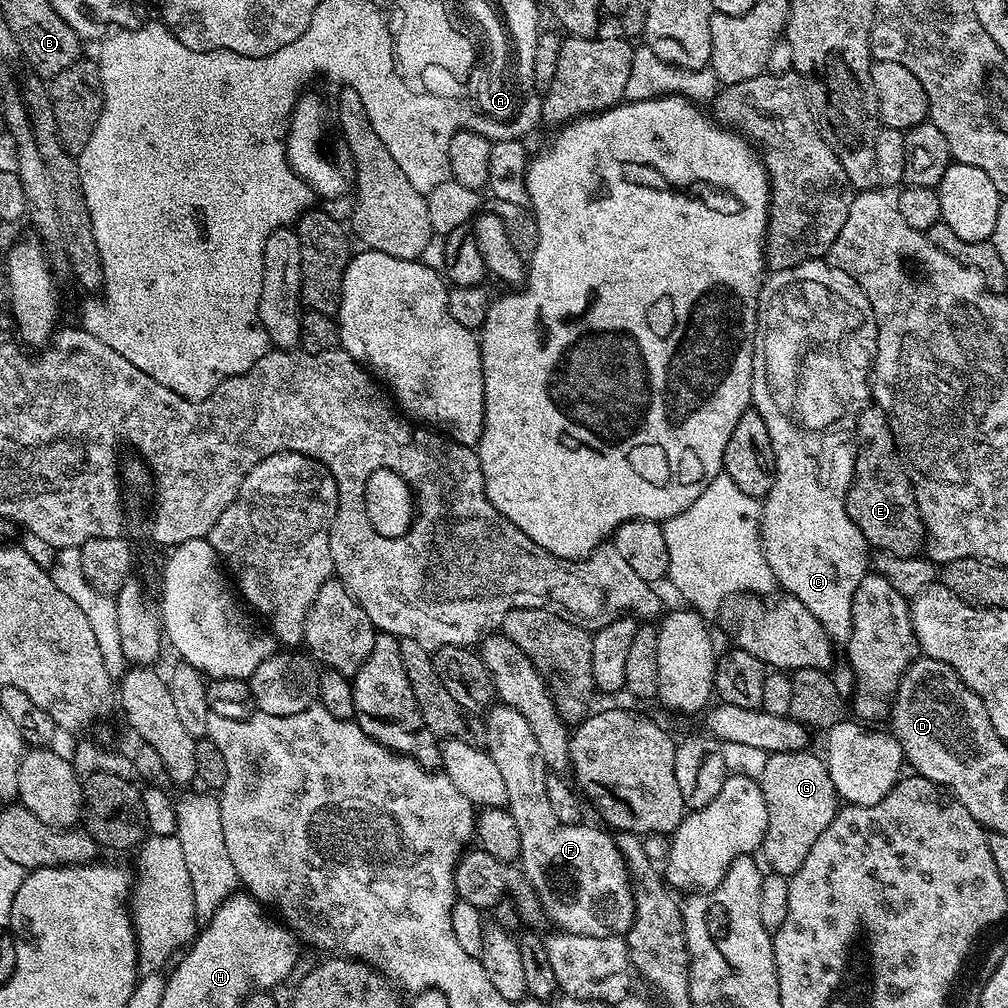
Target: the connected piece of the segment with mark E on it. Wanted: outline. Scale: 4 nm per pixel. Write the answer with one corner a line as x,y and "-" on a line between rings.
875,406
864,408
856,423
856,474
848,488
846,510
850,514
852,524
862,530
873,549
895,556
914,556
921,551
925,543
924,523
920,520
920,511
912,493
909,469
902,463
901,455
897,451
892,420
882,409

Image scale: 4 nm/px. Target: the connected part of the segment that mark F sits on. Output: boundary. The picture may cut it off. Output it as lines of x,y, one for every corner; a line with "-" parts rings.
500,702
488,709
488,721
484,724
484,736
488,739
486,750
494,758
494,766
502,773
502,782
506,782
507,810
518,826
520,855
518,864
524,867
523,879
532,885
538,894
544,915
557,924
557,929
570,936
618,936
627,933
632,925
636,903
632,893
632,877
628,875
628,864
616,845
615,839
603,827
591,828
587,822
563,824
554,818
550,810
550,798
546,798
546,769
542,750
534,740
534,730
526,723
526,718
518,714
506,703

